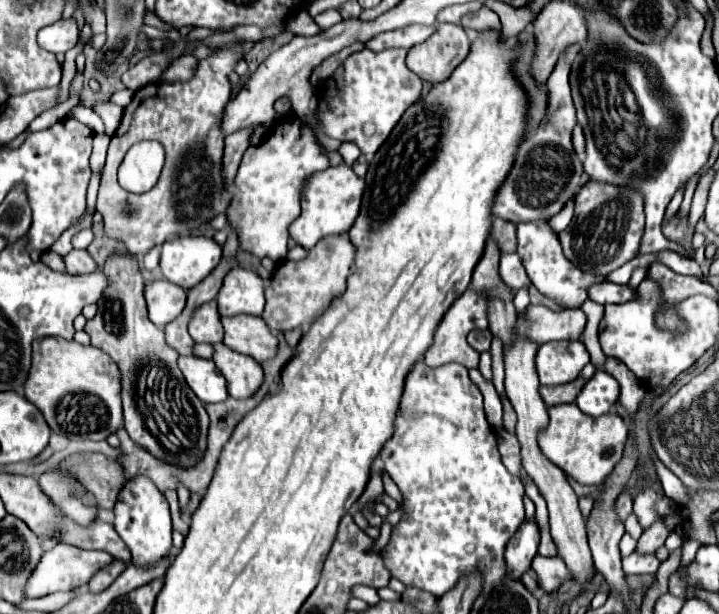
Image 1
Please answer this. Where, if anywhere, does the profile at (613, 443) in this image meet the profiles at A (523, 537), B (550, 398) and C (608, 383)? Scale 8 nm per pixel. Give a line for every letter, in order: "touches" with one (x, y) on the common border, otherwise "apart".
A: apart
B: touches (561, 403)
C: touches (590, 415)

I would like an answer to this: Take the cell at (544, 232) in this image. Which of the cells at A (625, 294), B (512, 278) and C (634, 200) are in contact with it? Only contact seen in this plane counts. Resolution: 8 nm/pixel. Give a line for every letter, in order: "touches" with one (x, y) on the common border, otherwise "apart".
A: touches (591, 285)
B: touches (524, 267)
C: touches (574, 263)

